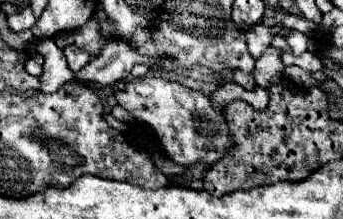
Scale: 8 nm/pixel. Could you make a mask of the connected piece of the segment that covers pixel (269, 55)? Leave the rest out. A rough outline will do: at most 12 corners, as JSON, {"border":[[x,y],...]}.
{"border":[[263,52],[253,70],[259,88],[283,76],[281,52]]}

